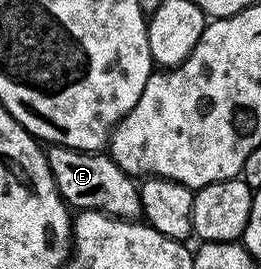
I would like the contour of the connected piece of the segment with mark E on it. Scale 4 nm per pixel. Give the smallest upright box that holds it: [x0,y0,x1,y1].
[46,146,143,220]

